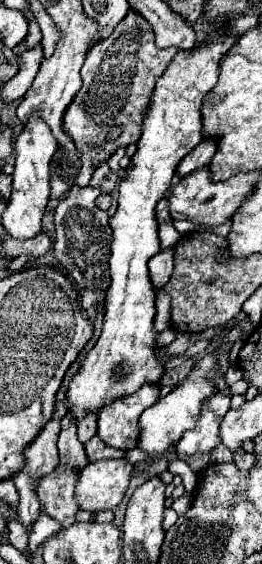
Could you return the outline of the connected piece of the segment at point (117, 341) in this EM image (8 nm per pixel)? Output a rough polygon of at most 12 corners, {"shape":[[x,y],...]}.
{"shape":[[231,45],[157,79],[109,219],[103,333],[71,379],[75,421],[159,381],[155,207],[201,141]]}

